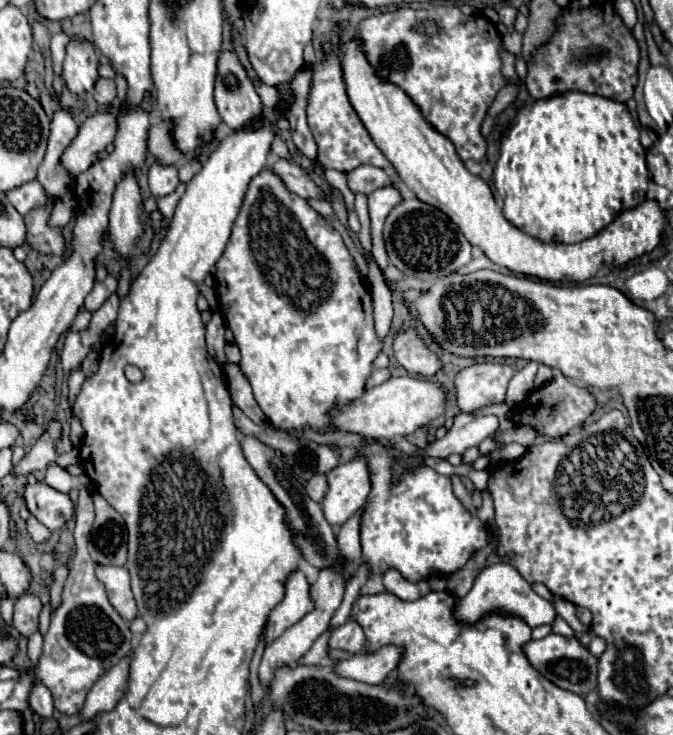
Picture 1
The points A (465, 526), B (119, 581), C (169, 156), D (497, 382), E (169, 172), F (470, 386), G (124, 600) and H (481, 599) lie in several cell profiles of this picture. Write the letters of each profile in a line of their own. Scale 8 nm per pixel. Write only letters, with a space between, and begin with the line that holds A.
A
B G
C
D F
E
H

